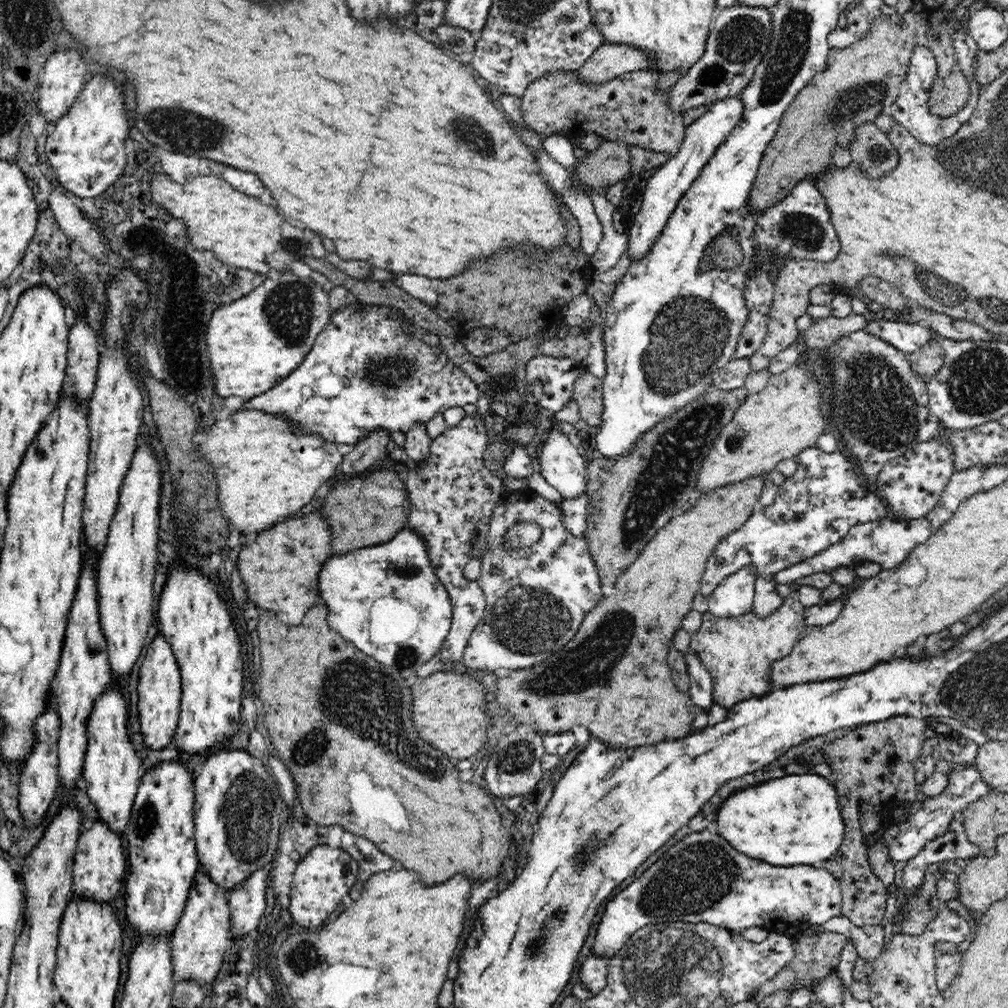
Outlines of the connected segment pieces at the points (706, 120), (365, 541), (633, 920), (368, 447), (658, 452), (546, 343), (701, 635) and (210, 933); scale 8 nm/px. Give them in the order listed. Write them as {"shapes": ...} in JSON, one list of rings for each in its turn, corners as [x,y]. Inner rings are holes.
{"shapes":[[[[724,98],[709,105],[709,110],[686,127],[686,134],[678,152],[667,160],[657,172],[652,172],[642,196],[642,206],[635,216],[634,226],[627,235],[629,259],[638,259],[650,251],[651,244],[666,226],[682,195],[698,179],[704,165],[714,156],[716,149],[726,140],[730,131],[739,123],[743,113],[743,102],[739,98]]],[[[376,472],[364,478],[350,478],[334,484],[334,490],[328,492],[326,504],[322,508],[324,516],[332,522],[334,530],[334,542],[332,552],[344,554],[346,550],[356,550],[358,546],[374,546],[388,542],[394,538],[394,534],[400,532],[410,522],[409,490],[406,490],[406,482],[398,486],[398,474],[394,472]],[[386,484],[384,488],[380,488]]],[[[709,829],[702,830],[700,832],[694,832],[686,835],[682,840],[676,842],[667,853],[664,853],[659,860],[656,860],[655,864],[652,864],[648,870],[646,870],[640,878],[636,878],[632,884],[626,886],[620,894],[611,897],[611,900],[606,903],[604,914],[600,918],[600,923],[598,924],[598,930],[596,930],[595,941],[593,943],[593,952],[589,955],[584,962],[582,962],[581,971],[579,972],[579,978],[581,983],[589,989],[593,997],[600,994],[602,990],[605,989],[607,984],[607,967],[610,966],[610,958],[614,956],[622,947],[624,943],[638,930],[642,928],[666,922],[688,922],[688,923],[709,923],[710,925],[716,927],[724,927],[726,930],[730,931],[734,935],[740,935],[743,930],[752,927],[762,927],[767,930],[768,933],[779,933],[786,935],[786,932],[790,928],[798,927],[802,924],[809,925],[820,925],[825,924],[828,920],[835,918],[841,914],[843,897],[841,892],[841,883],[836,879],[830,872],[827,872],[824,868],[815,868],[813,865],[798,865],[798,866],[771,866],[763,861],[758,861],[754,858],[748,858],[742,854],[730,850],[730,846],[726,846],[726,840],[723,840],[718,833],[712,833]]],[[[376,430],[370,433],[366,439],[354,445],[354,449],[344,456],[344,462],[340,464],[340,472],[352,476],[360,470],[366,470],[380,458],[380,454],[384,453],[391,440],[391,433],[387,430]]],[[[742,388],[736,390],[711,390],[705,396],[688,404],[674,415],[660,419],[654,427],[650,427],[636,440],[630,452],[608,458],[605,455],[598,459],[587,461],[587,529],[585,539],[590,556],[594,559],[599,584],[614,584],[620,574],[624,573],[654,538],[658,529],[664,526],[674,516],[688,505],[697,495],[695,482],[698,479],[702,463],[712,448],[718,434],[728,423],[732,422],[738,408],[744,404],[748,391]]],[[[566,334],[564,338],[543,337],[538,344],[538,351],[542,355],[564,357],[568,356],[576,360],[576,363],[583,363],[589,354],[590,342],[585,334]]],[[[790,591],[784,599],[784,605],[764,620],[756,617],[754,612],[728,618],[714,617],[705,612],[700,628],[690,634],[691,652],[695,652],[708,669],[713,682],[713,699],[720,706],[730,710],[739,702],[762,697],[774,690],[772,664],[792,652],[806,627],[805,608],[798,600],[797,591]]],[[[199,868],[185,904],[185,912],[178,926],[170,934],[171,976],[174,977],[174,982],[194,979],[207,992],[214,986],[214,979],[218,976],[226,949],[230,947],[231,942],[231,913],[227,896]]]]}

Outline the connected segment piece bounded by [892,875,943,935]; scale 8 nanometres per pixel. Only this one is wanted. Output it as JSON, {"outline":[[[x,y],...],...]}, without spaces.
{"outline":[[[923,875],[920,890],[916,894],[916,898],[908,900],[907,911],[904,914],[904,922],[902,924],[896,924],[892,922],[892,925],[895,926],[894,934],[904,934],[904,935],[922,935],[927,931],[928,924],[938,916],[940,912],[940,907],[943,905],[940,899],[938,899],[938,890],[937,890],[938,880],[936,877],[930,875]]]}

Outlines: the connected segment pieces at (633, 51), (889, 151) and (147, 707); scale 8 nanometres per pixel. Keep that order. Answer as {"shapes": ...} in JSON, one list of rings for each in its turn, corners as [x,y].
{"shapes":[[[[602,44],[578,71],[576,77],[582,83],[608,82],[618,75],[636,72],[640,68],[647,70],[650,64],[638,48]]],[[[864,124],[850,145],[851,158],[869,178],[882,178],[898,164],[899,154],[887,133],[875,124]]],[[[158,632],[148,646],[144,660],[142,660],[137,685],[139,694],[137,702],[139,731],[142,736],[142,742],[147,748],[160,750],[166,748],[170,741],[173,740],[179,722],[182,696],[182,683],[178,666],[174,651],[163,640],[162,633]]]]}

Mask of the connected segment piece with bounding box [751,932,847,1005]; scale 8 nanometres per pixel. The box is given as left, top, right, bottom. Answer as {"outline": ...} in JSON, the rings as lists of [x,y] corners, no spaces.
{"outline":[[[830,932],[813,936],[802,935],[795,939],[796,954],[793,960],[788,962],[784,968],[781,968],[769,981],[766,981],[765,984],[761,986],[761,989],[755,993],[751,1002],[756,1005],[764,1000],[764,998],[776,992],[794,989],[797,984],[800,984],[800,987],[804,987],[804,990],[810,989],[815,981],[826,978],[828,974],[835,972],[846,941],[847,939],[844,935]]]}

